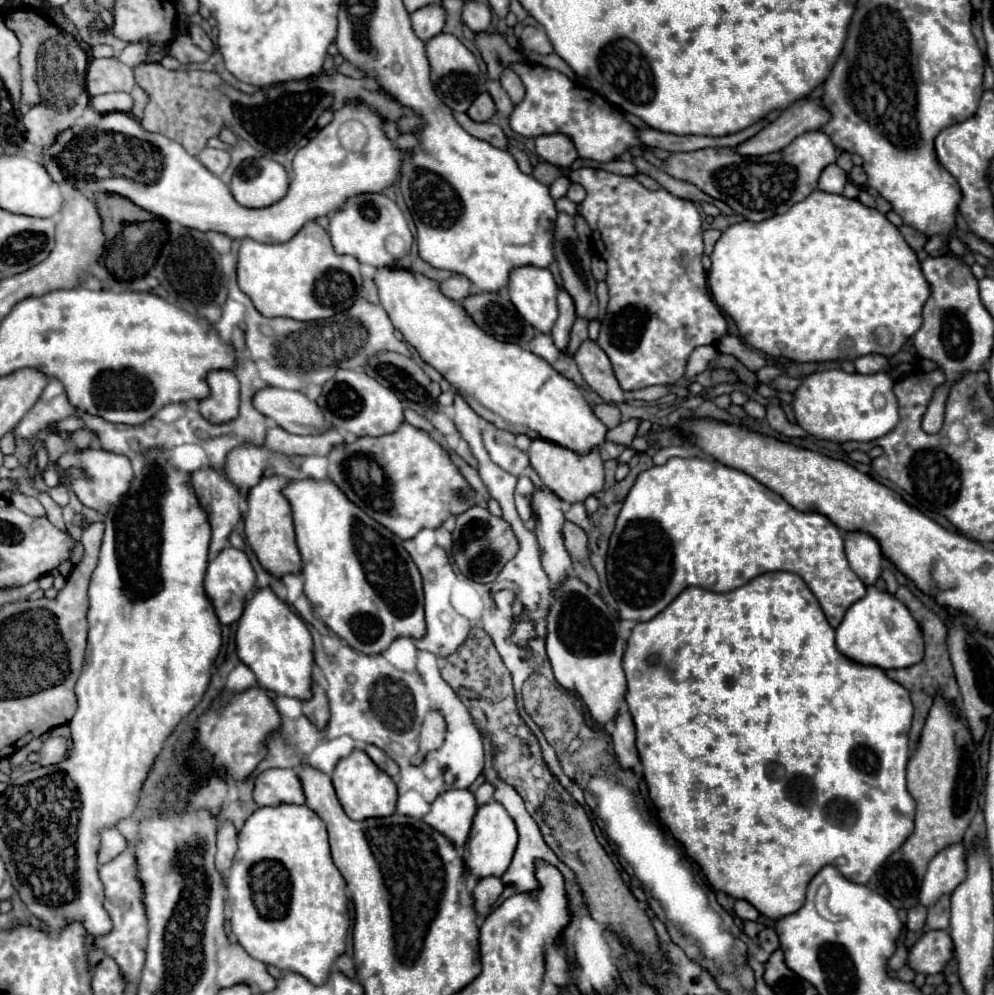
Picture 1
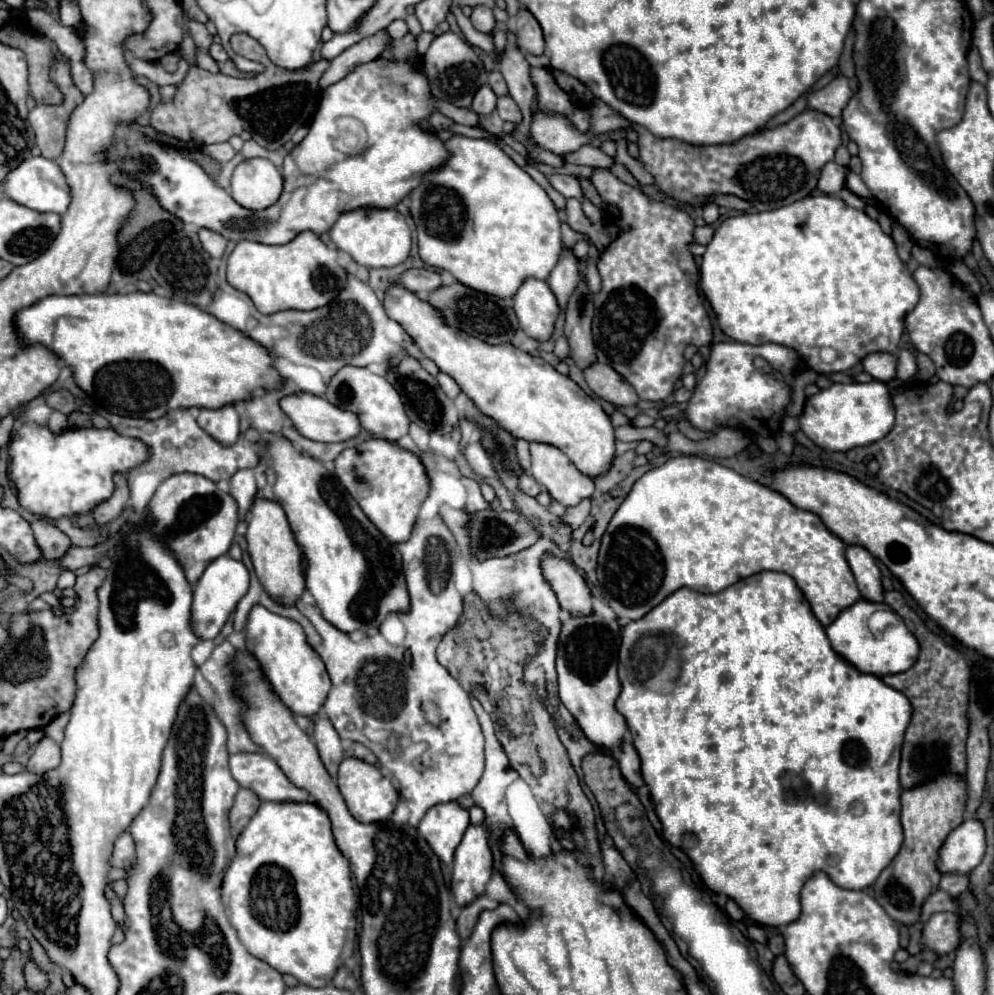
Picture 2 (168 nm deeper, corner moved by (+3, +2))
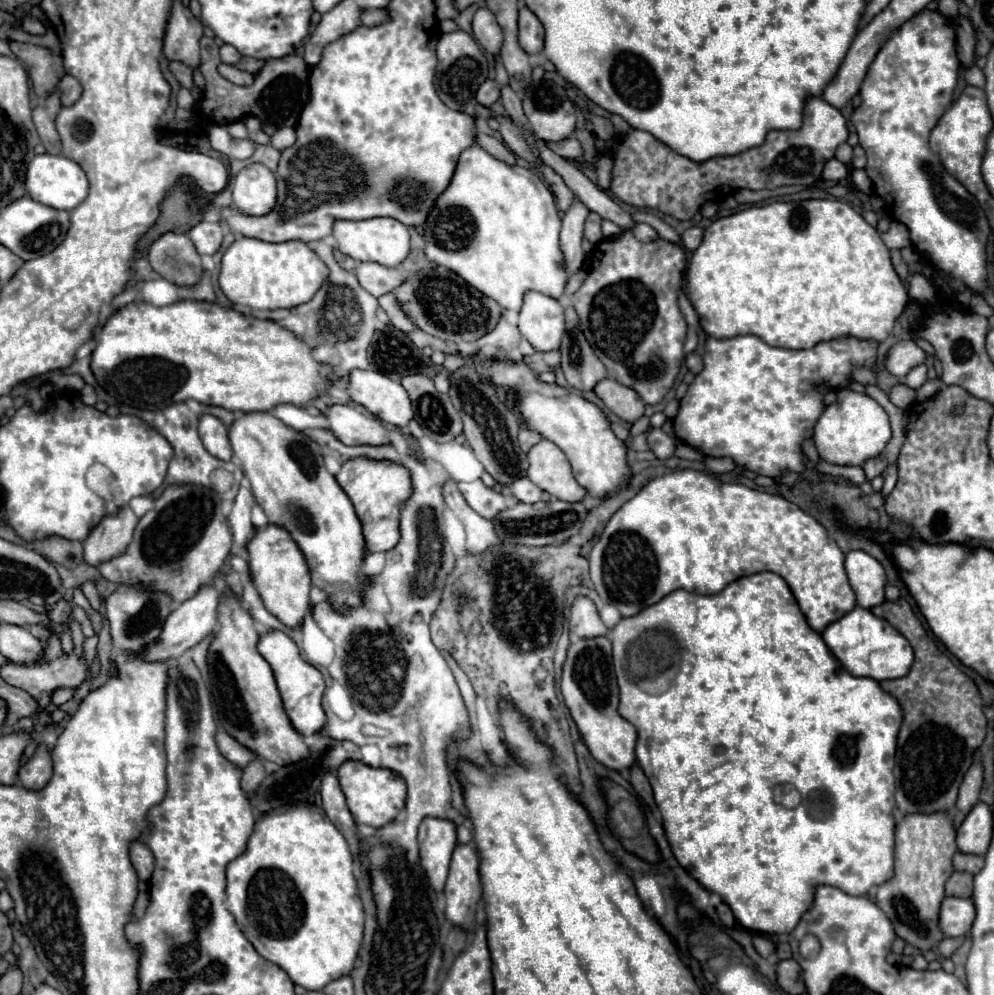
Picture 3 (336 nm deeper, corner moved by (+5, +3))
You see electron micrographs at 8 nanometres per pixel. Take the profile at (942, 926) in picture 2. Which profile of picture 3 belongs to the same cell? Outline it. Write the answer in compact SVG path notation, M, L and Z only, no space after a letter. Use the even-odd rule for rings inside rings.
M946 896L940 908L940 928L946 936L962 936L970 932L974 916L976 912L972 898Z

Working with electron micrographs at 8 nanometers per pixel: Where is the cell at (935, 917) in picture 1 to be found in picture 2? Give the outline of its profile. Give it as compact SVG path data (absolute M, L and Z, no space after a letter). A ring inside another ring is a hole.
M948 873L940 879L940 889L946 891L948 895L960 895L966 887L970 885L968 881L968 875L954 875L954 873Z

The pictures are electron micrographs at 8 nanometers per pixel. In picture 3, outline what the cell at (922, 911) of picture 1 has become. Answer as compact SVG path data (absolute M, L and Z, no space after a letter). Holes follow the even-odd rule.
M954 872L946 882L946 896L970 896L972 894L974 874L970 872Z

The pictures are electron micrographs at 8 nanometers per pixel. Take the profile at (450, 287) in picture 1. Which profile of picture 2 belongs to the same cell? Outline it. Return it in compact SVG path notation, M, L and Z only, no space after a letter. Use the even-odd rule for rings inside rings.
M410 269L410 271L402 273L398 283L402 283L406 289L410 289L414 293L430 293L430 291L438 289L438 285L444 285L440 273L430 271L430 269Z

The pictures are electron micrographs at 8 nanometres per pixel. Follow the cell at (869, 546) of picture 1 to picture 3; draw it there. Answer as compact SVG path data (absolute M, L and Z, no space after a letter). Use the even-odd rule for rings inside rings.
M850 550L846 554L846 574L858 606L870 610L884 602L886 574L876 558L862 550Z

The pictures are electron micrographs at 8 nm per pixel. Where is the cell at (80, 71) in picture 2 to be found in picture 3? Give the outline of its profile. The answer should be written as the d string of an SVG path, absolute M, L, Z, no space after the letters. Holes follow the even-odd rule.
M64 76L58 84L58 90L60 90L60 100L62 100L62 106L72 106L80 94L82 94L82 86L76 78L72 76Z

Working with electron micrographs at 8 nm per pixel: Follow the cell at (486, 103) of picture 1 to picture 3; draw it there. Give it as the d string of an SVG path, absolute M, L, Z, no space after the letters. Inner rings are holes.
M486 80L486 82L478 88L476 100L478 100L482 106L492 106L498 98L500 98L500 86L498 86L494 80Z

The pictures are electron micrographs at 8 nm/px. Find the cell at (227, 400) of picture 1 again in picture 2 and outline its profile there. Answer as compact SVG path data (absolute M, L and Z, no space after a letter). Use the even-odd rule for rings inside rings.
M224 405L220 409L200 409L198 425L224 445L232 445L240 435L240 415L234 405Z

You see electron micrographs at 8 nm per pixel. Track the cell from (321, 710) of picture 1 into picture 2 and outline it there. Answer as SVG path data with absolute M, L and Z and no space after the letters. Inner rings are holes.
M316 713L312 717L312 721L314 721L314 743L318 747L322 763L328 769L328 773L332 777L336 777L338 765L344 759L344 753L340 747L340 737L324 713Z

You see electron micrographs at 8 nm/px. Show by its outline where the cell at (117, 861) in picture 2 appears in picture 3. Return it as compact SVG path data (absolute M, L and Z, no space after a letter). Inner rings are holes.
M134 842L130 848L130 860L138 872L140 880L150 880L152 876L152 868L154 868L154 856L150 852L150 848L142 842Z

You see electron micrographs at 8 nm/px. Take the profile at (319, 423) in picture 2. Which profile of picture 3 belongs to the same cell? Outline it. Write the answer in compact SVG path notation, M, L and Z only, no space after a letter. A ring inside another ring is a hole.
M330 406L326 410L326 418L330 420L330 430L348 446L390 444L384 424L374 416L356 410L354 406Z

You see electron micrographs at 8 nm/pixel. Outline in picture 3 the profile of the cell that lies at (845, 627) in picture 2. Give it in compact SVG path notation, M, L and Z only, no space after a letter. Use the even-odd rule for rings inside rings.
M856 606L844 618L832 622L822 632L822 638L846 672L852 676L868 676L876 682L906 676L914 660L914 652L908 640L904 640L904 636L894 628L886 628L886 622L882 618L876 618L870 610L860 606Z

